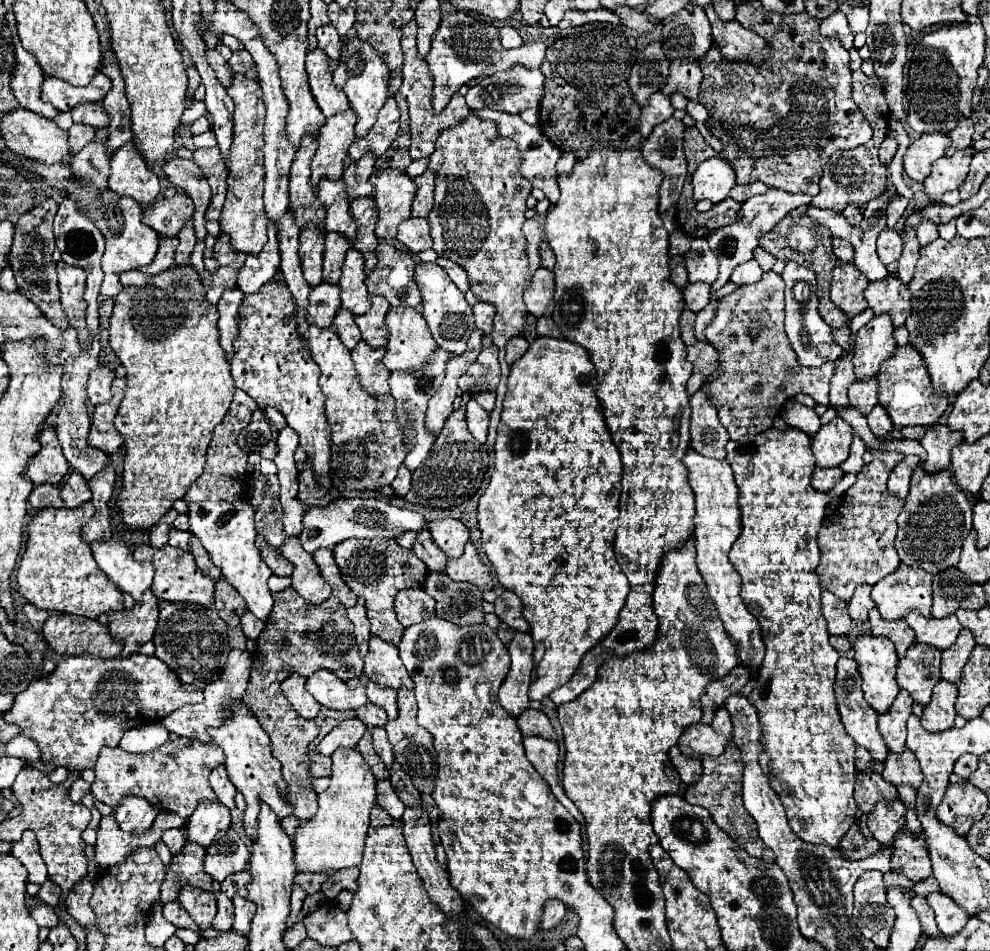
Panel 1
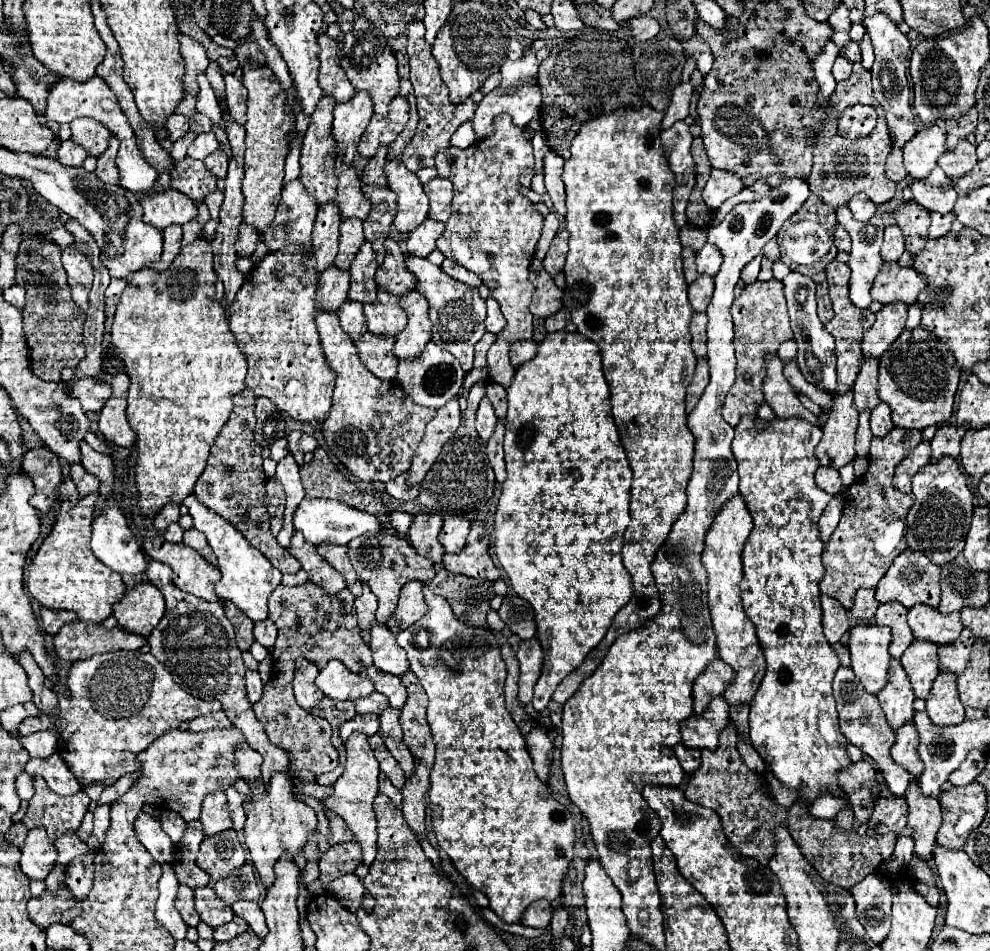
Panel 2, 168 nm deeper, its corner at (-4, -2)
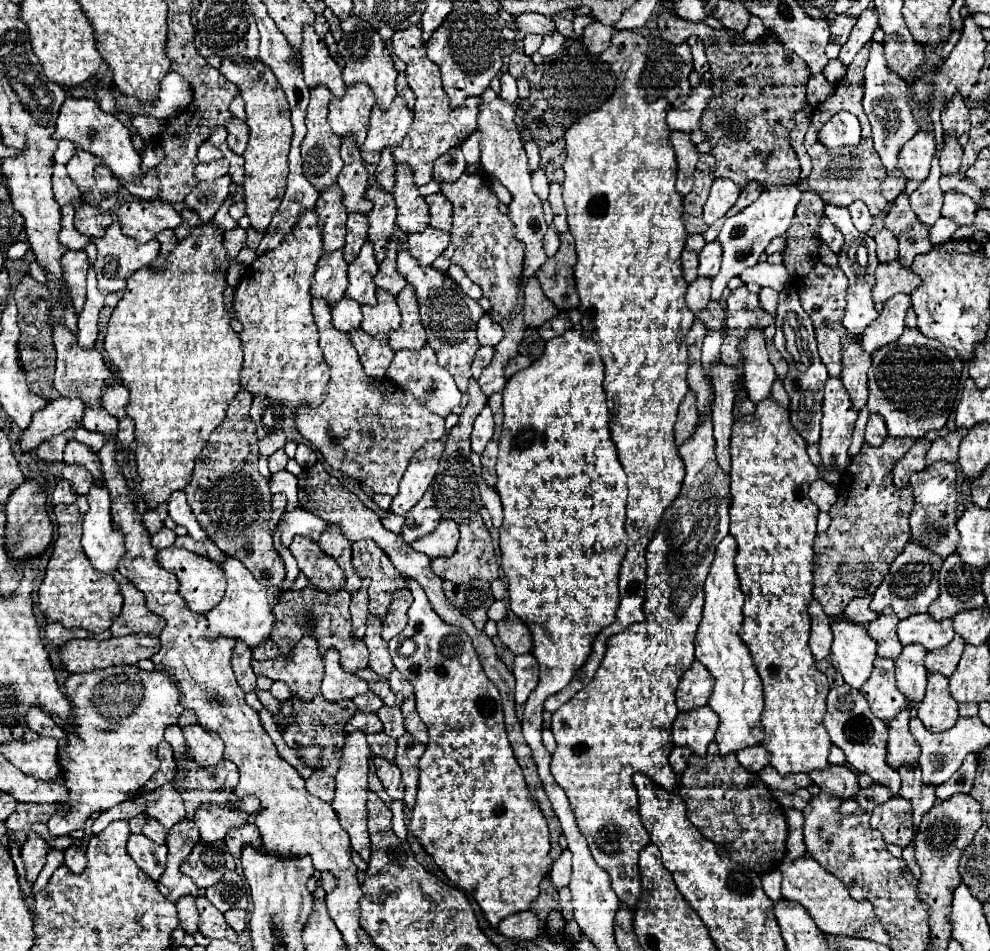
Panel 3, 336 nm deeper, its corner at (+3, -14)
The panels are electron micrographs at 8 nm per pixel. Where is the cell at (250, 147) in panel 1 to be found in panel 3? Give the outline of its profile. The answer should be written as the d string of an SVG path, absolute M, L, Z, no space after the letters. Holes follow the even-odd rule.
M223 58L219 72L239 88L241 98L245 100L247 126L249 126L249 146L243 156L245 158L243 190L247 202L245 214L251 218L251 226L257 232L265 232L265 228L269 226L273 214L277 212L283 200L283 190L289 170L287 154L293 136L293 128L289 122L289 102L285 100L285 94L277 84L277 78L261 60Z

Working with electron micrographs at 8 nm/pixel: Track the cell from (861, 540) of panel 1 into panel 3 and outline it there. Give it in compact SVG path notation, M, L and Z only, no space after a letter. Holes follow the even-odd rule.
M887 436L885 442L877 448L863 444L861 452L853 456L841 474L841 482L837 486L837 502L829 510L831 514L831 526L827 532L817 534L813 548L815 548L815 586L813 586L813 598L821 602L825 614L829 618L843 616L845 606L853 598L861 596L873 596L873 592L879 588L881 580L889 572L889 566L897 558L897 554L903 552L905 544L909 542L909 516L913 510L913 490L911 488L895 488L893 484L893 466L897 460L915 444L913 438L891 438Z

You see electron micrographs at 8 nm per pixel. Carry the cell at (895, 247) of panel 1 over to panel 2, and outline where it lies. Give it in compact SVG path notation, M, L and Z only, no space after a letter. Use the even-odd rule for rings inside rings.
M886 226L884 230L884 244L882 244L882 260L884 262L896 262L904 252L904 234L900 232L900 228L894 226Z

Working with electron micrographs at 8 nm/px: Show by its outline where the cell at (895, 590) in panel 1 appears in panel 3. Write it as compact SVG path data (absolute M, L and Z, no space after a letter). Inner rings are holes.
M909 542L905 546L905 550L895 558L895 562L889 568L889 574L877 588L877 592L871 600L873 612L881 612L883 608L891 606L899 620L905 620L913 614L927 612L929 604L939 596L941 564L943 564L941 556L933 556L933 552L929 552L929 548L921 548L921 544L917 544L917 542Z

